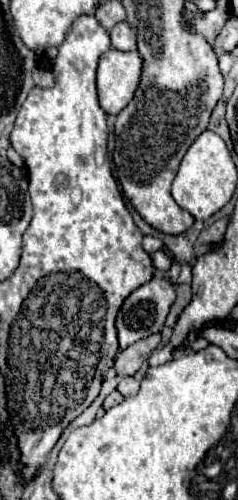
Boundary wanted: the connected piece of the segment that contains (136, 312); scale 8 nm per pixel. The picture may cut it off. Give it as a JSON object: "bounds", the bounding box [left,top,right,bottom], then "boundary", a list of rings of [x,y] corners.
{"bounds":[117,275,175,349],"boundary":[[[155,275],[149,283],[135,289],[123,303],[119,315],[117,315],[117,333],[119,333],[119,347],[125,349],[133,345],[135,341],[141,341],[153,333],[159,333],[163,327],[167,313],[175,301],[175,285],[165,275]]]}

